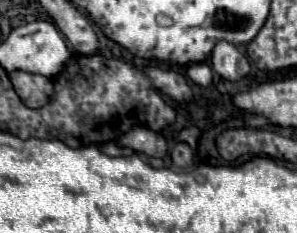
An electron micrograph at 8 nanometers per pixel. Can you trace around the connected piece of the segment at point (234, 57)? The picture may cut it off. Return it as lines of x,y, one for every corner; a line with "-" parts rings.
221,40
211,52
211,68
225,80
239,80
249,72
249,62
235,44

